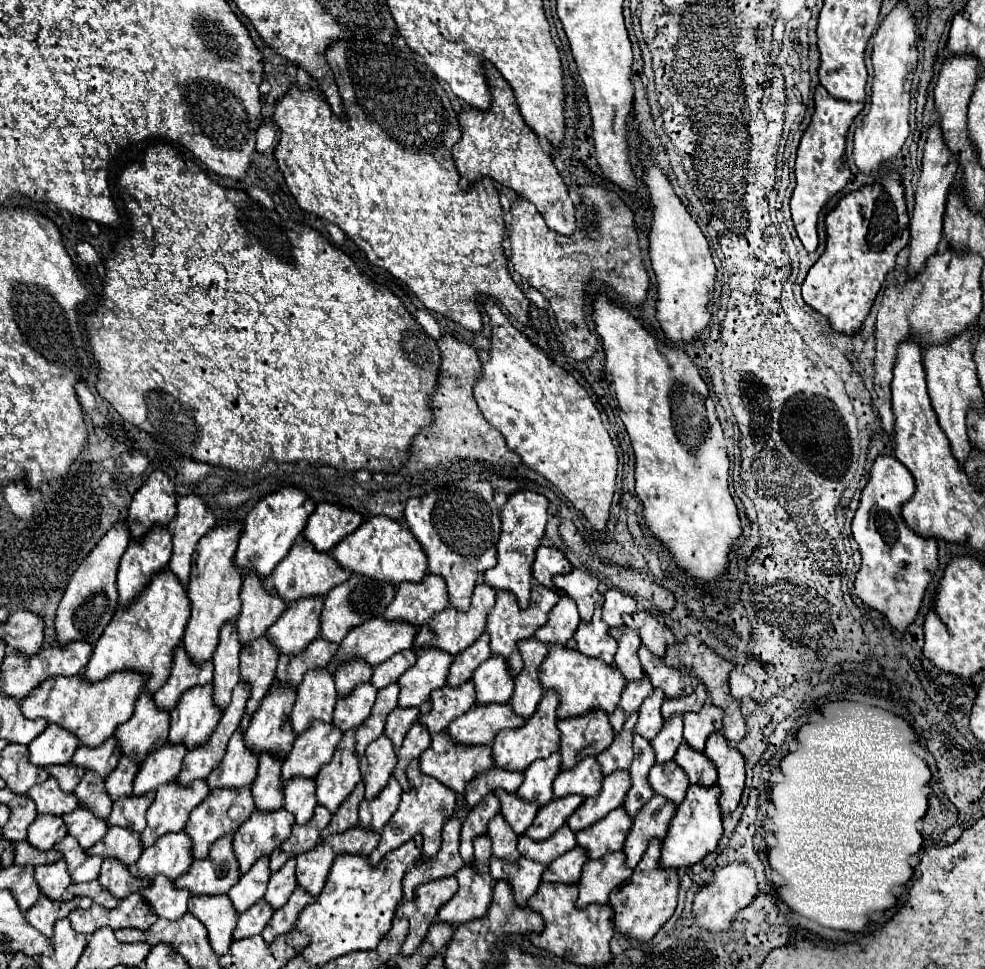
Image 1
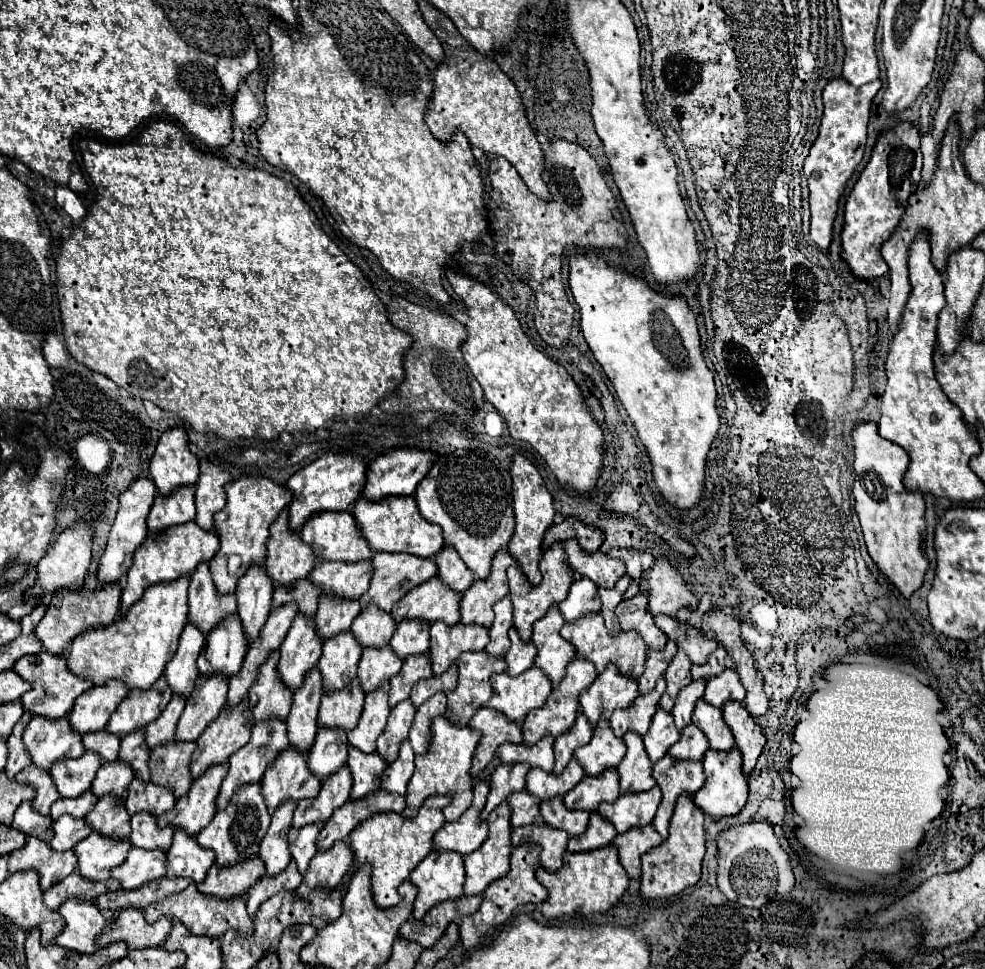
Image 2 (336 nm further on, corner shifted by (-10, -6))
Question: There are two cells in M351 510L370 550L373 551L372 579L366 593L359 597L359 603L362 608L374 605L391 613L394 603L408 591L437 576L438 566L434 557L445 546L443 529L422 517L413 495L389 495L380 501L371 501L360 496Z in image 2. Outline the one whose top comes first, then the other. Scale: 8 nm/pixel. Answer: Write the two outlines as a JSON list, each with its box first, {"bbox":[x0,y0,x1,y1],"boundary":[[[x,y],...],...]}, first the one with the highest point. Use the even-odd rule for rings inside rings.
[{"bbox":[351,495,445,560],"boundary":[[[389,495],[380,501],[371,501],[360,496],[351,510],[373,552],[409,554],[434,560],[445,546],[442,527],[422,517],[413,495]]]},{"bbox":[359,552,438,613],"boundary":[[[373,552],[371,561],[374,567],[372,579],[366,593],[359,597],[359,603],[362,608],[374,605],[387,613],[391,613],[394,603],[397,603],[408,591],[435,578],[438,573],[438,566],[433,559],[416,557],[416,555]]]}]

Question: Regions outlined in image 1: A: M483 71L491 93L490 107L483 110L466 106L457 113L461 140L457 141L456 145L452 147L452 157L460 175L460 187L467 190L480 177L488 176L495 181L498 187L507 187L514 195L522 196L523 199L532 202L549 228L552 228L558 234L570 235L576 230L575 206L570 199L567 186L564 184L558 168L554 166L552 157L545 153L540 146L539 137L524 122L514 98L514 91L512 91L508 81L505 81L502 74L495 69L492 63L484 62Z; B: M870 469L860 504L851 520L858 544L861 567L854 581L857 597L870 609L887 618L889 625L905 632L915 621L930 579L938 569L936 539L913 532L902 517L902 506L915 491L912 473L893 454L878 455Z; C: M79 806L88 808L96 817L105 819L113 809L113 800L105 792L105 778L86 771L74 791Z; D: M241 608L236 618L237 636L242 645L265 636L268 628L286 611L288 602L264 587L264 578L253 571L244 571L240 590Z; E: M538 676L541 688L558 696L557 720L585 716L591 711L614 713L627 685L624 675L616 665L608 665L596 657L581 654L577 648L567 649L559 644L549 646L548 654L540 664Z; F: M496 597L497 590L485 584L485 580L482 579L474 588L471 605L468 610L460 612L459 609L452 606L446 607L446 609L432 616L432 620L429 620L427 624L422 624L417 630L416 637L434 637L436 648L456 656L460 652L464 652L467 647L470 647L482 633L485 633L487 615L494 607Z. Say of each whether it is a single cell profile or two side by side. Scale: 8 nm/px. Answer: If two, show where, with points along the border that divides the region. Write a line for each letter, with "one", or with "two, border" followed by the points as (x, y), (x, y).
A: one
B: one
C: one
D: one
E: one
F: one

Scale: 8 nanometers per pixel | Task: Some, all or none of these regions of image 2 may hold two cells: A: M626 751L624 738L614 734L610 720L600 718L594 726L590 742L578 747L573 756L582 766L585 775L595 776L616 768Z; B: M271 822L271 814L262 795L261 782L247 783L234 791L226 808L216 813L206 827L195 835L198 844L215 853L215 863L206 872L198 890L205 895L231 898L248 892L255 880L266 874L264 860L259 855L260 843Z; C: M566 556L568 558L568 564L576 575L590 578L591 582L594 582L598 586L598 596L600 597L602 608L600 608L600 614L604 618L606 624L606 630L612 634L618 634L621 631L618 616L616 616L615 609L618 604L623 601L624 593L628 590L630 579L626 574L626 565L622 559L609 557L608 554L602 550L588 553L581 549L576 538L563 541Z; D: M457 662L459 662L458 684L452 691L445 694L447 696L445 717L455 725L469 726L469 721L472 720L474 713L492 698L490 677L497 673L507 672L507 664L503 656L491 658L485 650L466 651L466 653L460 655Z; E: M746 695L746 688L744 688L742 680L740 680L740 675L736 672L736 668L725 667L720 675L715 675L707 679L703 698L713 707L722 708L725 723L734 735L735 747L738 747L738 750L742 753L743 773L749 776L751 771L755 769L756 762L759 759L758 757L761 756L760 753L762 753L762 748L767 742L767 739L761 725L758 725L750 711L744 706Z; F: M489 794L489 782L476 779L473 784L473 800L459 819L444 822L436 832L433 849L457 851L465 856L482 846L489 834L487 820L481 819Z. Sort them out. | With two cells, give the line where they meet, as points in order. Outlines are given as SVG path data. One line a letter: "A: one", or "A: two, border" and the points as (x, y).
A: one
B: two, border (258, 854), (243, 858), (230, 865), (220, 866), (215, 863)
C: two, border (625, 574), (611, 587), (598, 587)
D: one
E: two, border (743, 702), (730, 699), (722, 707)
F: one

